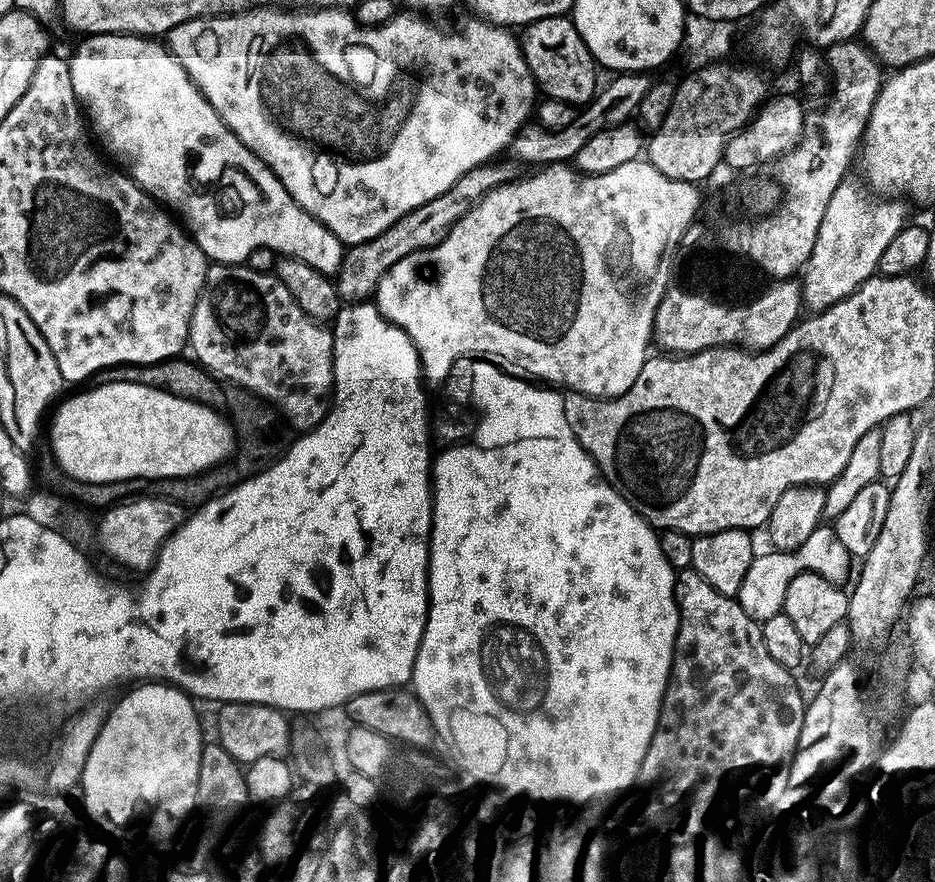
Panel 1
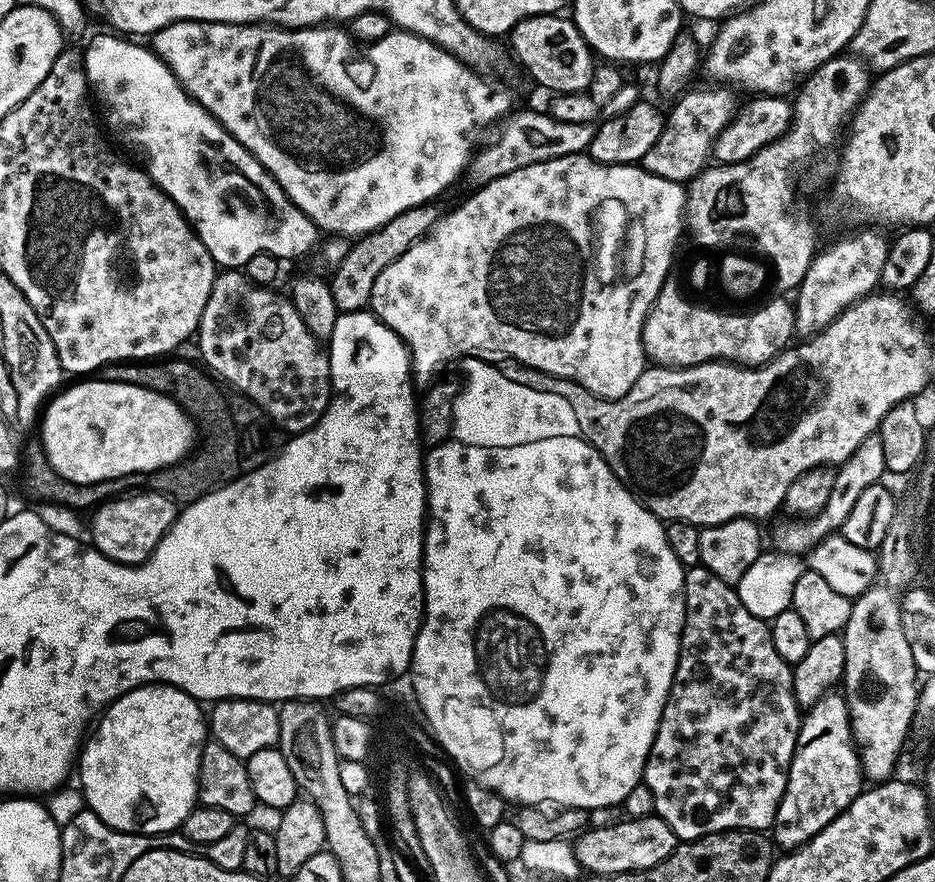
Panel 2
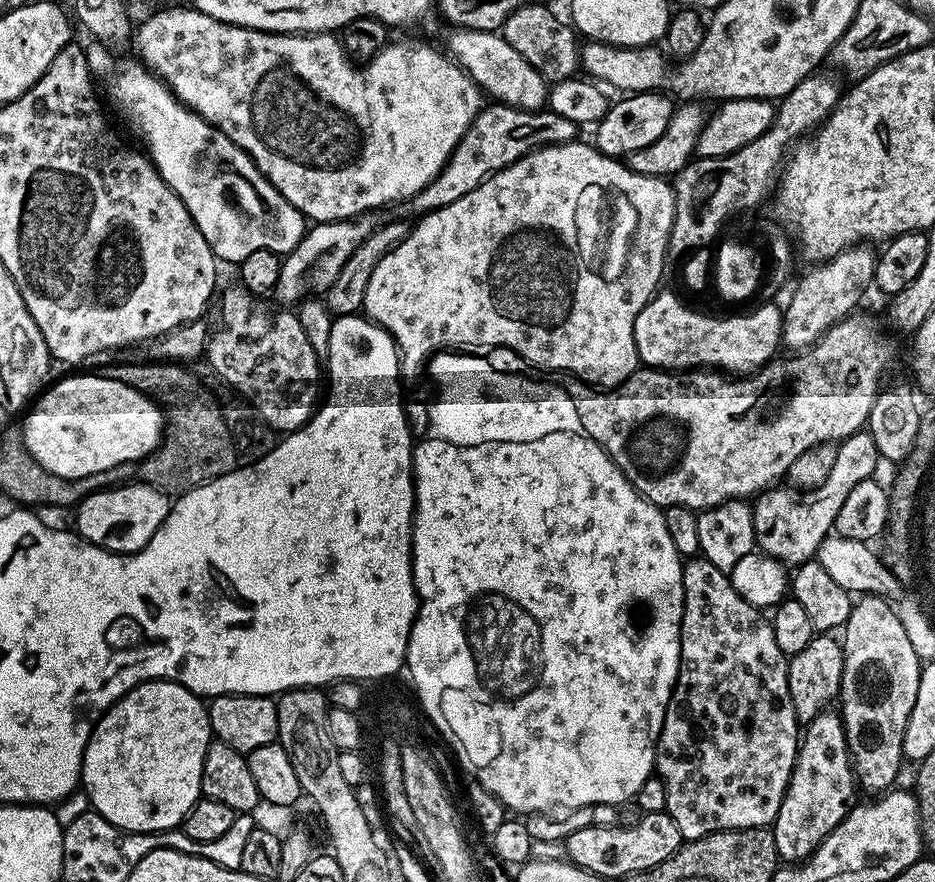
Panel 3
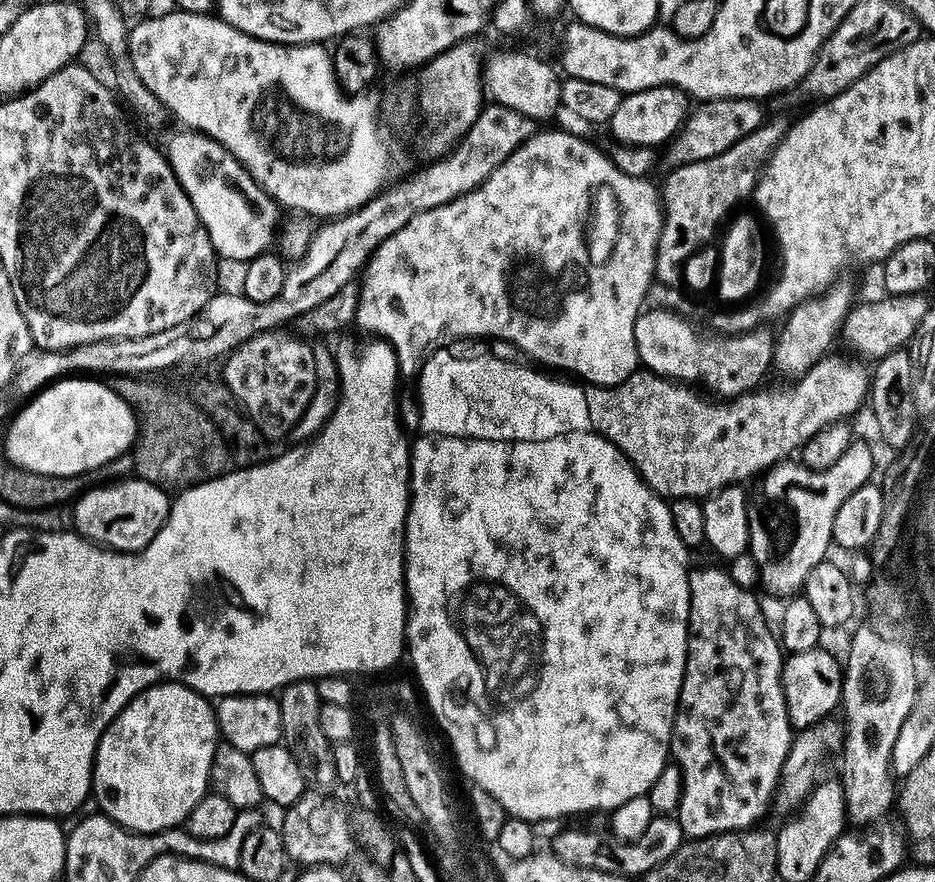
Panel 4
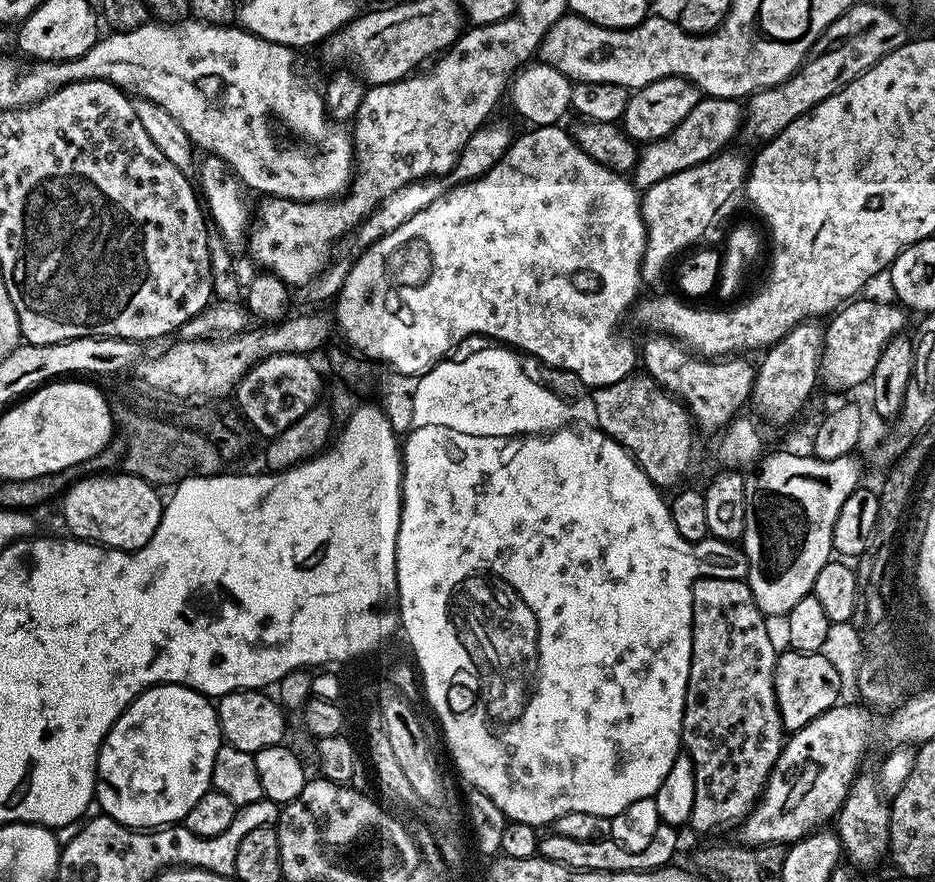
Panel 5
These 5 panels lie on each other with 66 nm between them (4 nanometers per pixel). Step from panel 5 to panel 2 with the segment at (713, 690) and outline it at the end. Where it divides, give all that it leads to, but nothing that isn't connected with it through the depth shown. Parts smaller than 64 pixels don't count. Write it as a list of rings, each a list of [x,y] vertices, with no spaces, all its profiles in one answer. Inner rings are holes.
[[[689,567],[684,574],[684,635],[680,642],[680,665],[676,667],[676,683],[672,686],[670,703],[665,708],[660,725],[664,728],[664,812],[660,817],[673,828],[677,841],[687,842],[690,840],[701,840],[704,836],[715,836],[718,832],[731,832],[733,830],[747,830],[750,832],[764,832],[771,829],[776,823],[776,812],[779,810],[780,803],[783,800],[784,792],[787,790],[788,772],[791,770],[791,762],[795,756],[797,740],[799,738],[800,726],[802,721],[802,709],[796,702],[796,691],[792,689],[792,669],[793,665],[788,664],[779,654],[772,641],[771,627],[765,621],[755,617],[746,610],[746,606],[739,600],[737,589],[733,585],[727,584],[722,578],[718,578],[706,567]]]

